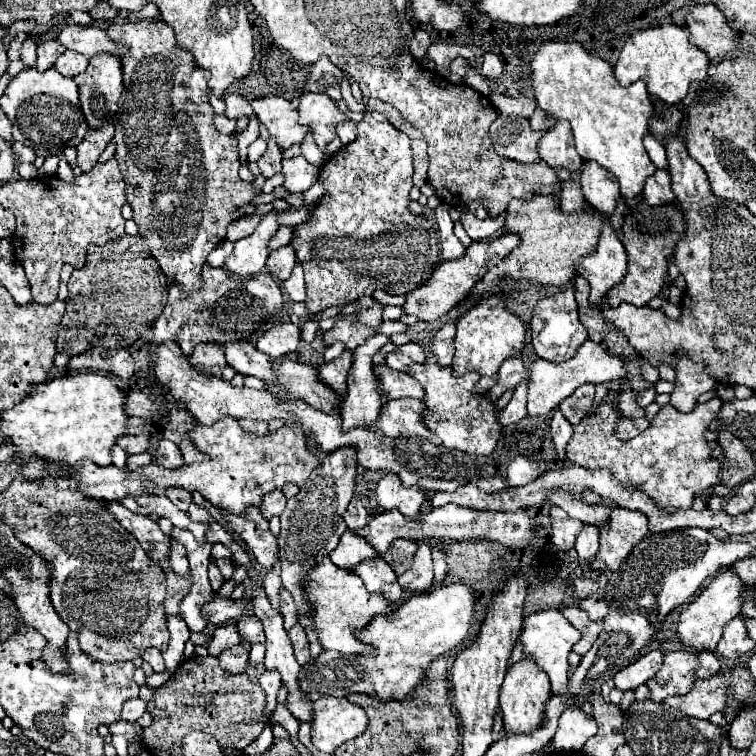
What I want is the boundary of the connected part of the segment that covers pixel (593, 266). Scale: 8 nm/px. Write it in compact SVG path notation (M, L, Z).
M604 228L600 234L598 248L592 256L586 256L578 266L576 272L584 276L590 286L590 306L600 306L604 302L604 296L610 288L614 288L628 270L628 256L624 250L624 244L616 236L612 228Z

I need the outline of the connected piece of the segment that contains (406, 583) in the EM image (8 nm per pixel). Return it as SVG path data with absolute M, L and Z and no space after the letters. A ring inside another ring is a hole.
M420 544L416 556L414 556L414 566L398 578L404 590L413 594L426 592L429 588L434 590L434 574L432 574L432 556L430 556L430 546Z

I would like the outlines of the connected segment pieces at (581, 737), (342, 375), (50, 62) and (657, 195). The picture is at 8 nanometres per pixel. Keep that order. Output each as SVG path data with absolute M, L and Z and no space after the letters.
M568 710L560 716L558 732L552 740L552 748L556 752L574 752L582 750L588 738L596 734L596 722L586 722L582 718L582 710Z
M344 350L342 356L338 356L334 362L318 368L320 380L324 384L330 384L330 388L334 388L338 394L344 394L346 392L346 376L348 376L352 364L354 364L354 354Z
M52 36L42 38L40 44L38 44L38 64L36 64L36 68L38 68L40 72L44 72L46 68L54 66L56 58L58 58L64 50L66 50L66 48L64 48L56 38L52 38Z
M656 168L656 172L646 178L644 198L646 198L646 202L650 206L658 206L658 204L666 204L666 202L676 202L674 192L670 188L670 174L668 174L668 170Z

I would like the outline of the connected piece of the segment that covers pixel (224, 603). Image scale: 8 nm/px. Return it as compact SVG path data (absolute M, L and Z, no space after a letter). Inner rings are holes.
M214 596L214 602L210 602L208 606L204 606L202 616L206 616L206 620L210 620L212 624L222 624L222 622L240 618L248 610L250 610L250 598L228 600L228 598Z

